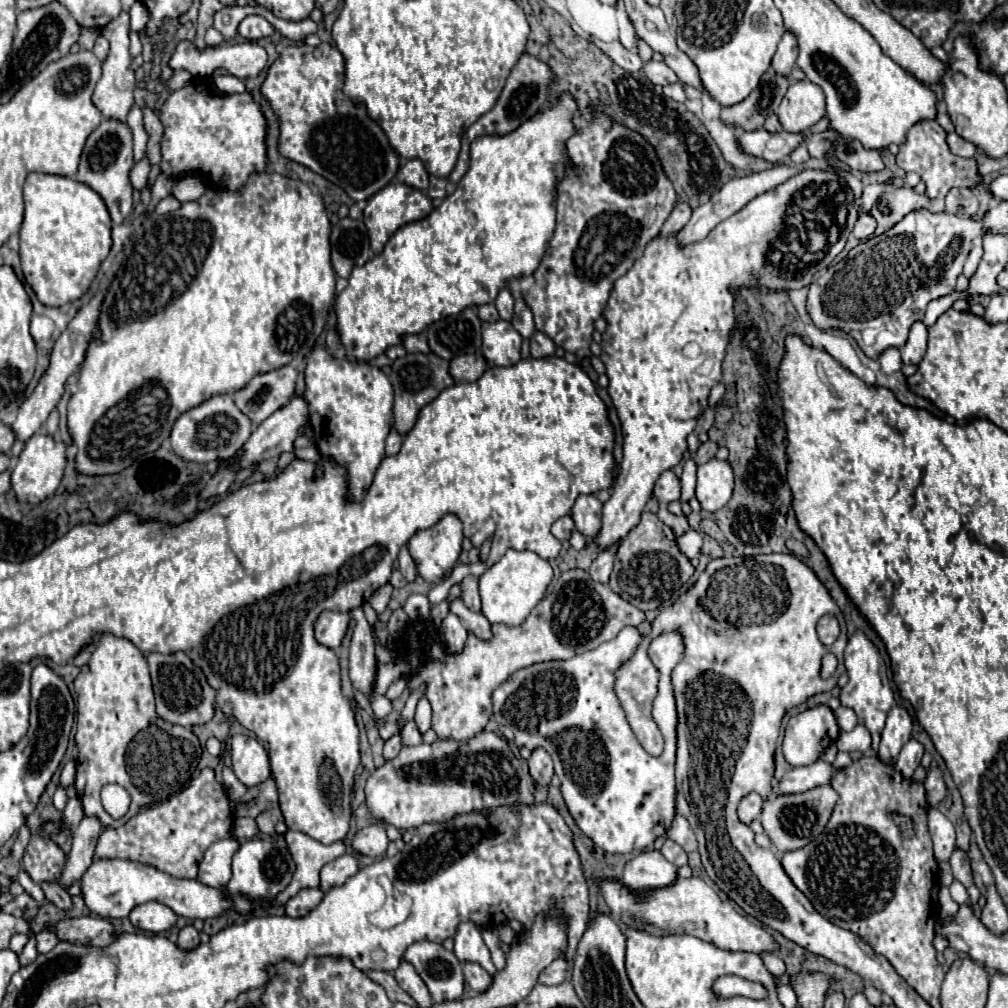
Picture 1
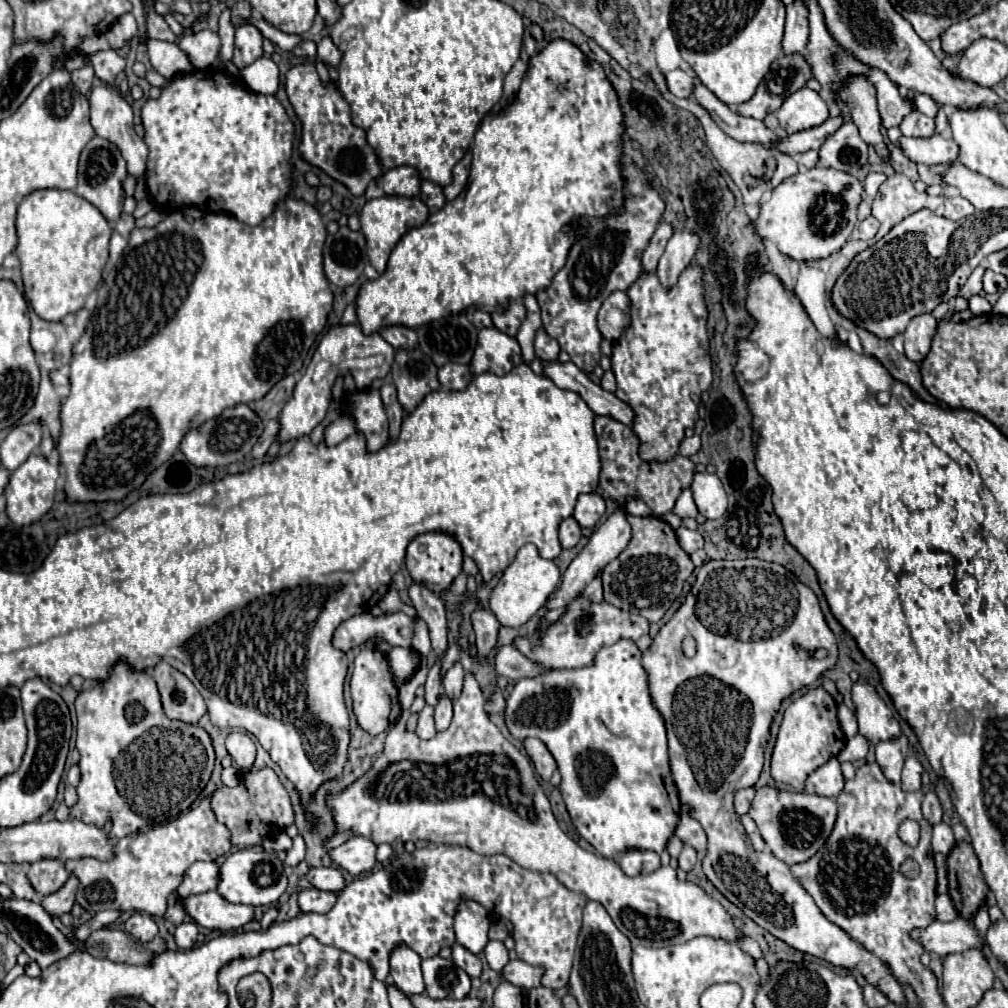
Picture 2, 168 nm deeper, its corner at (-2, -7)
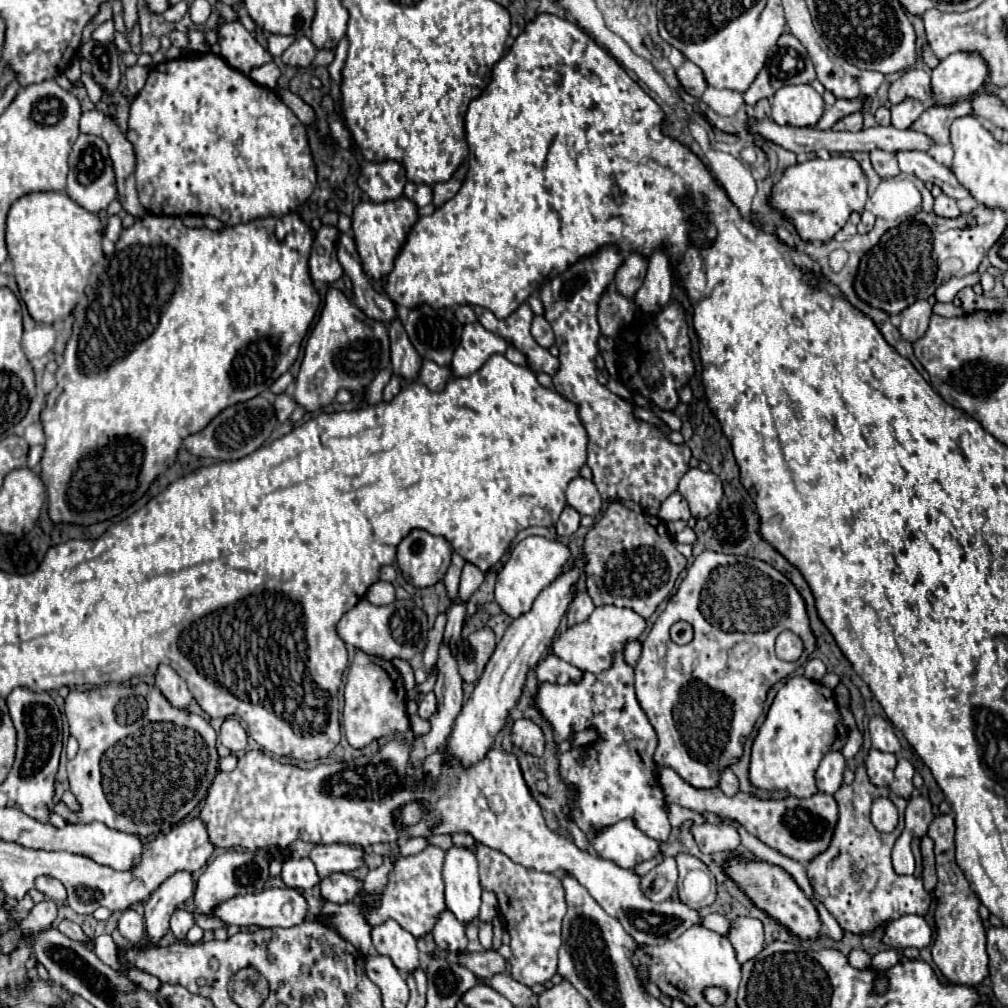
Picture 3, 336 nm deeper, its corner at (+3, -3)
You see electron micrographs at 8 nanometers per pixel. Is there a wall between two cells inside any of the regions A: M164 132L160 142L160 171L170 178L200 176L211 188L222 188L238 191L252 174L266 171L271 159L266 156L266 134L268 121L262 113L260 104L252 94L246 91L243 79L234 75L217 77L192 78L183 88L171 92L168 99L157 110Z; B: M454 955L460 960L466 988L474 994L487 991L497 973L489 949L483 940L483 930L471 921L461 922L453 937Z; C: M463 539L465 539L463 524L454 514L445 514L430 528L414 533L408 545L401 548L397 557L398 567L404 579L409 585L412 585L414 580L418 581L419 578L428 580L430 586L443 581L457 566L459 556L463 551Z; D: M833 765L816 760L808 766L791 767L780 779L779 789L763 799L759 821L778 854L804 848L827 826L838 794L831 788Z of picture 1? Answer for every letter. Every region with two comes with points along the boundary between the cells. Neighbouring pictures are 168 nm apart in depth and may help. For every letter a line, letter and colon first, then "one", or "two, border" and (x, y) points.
A: two, border (211, 78), (210, 82), (221, 94), (235, 94), (245, 91)
B: two, border (461, 963), (464, 960), (477, 962), (492, 977)
C: two, border (407, 546), (407, 552), (413, 560), (419, 577)
D: two, border (830, 785), (826, 783), (798, 793), (775, 792)

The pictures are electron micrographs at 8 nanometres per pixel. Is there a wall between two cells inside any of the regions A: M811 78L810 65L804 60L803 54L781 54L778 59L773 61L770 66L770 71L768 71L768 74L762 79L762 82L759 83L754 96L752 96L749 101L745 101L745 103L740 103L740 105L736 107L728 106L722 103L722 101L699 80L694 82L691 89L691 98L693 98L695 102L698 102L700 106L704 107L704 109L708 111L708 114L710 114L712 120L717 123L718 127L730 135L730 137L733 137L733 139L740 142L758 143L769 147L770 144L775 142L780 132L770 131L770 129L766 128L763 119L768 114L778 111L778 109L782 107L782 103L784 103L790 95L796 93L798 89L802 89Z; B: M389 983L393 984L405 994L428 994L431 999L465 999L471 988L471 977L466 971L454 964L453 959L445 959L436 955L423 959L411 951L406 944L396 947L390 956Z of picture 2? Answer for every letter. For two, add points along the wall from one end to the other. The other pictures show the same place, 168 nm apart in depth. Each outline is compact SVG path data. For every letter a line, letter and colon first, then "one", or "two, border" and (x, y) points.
A: two, border (734, 107), (733, 109), (741, 116), (756, 118), (762, 121)
B: two, border (423, 960), (420, 963), (420, 970), (425, 992)

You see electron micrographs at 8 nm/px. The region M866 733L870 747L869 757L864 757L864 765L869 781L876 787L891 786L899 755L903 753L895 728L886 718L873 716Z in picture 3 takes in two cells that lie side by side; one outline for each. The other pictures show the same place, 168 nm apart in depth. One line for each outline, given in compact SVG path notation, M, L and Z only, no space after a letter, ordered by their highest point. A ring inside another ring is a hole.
M873 716L866 733L870 738L869 745L871 748L896 755L903 753L900 741L898 741L896 736L895 728L886 718Z
M869 747L869 757L865 755L864 765L866 767L869 781L876 787L888 787L894 783L894 771L899 755L884 753Z

